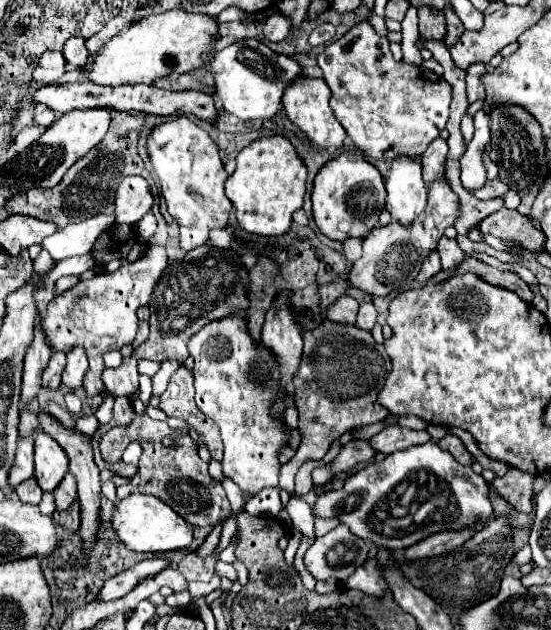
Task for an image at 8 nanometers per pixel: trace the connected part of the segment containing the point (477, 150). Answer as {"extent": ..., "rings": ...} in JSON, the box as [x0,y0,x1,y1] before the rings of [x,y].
{"extent":[461,111,491,195],"rings":[[[477,111],[473,139],[461,157],[461,183],[463,183],[465,191],[471,195],[487,181],[487,171],[483,165],[483,151],[485,151],[487,143],[491,141],[489,137],[491,137],[489,117],[481,117],[481,111]]]}

